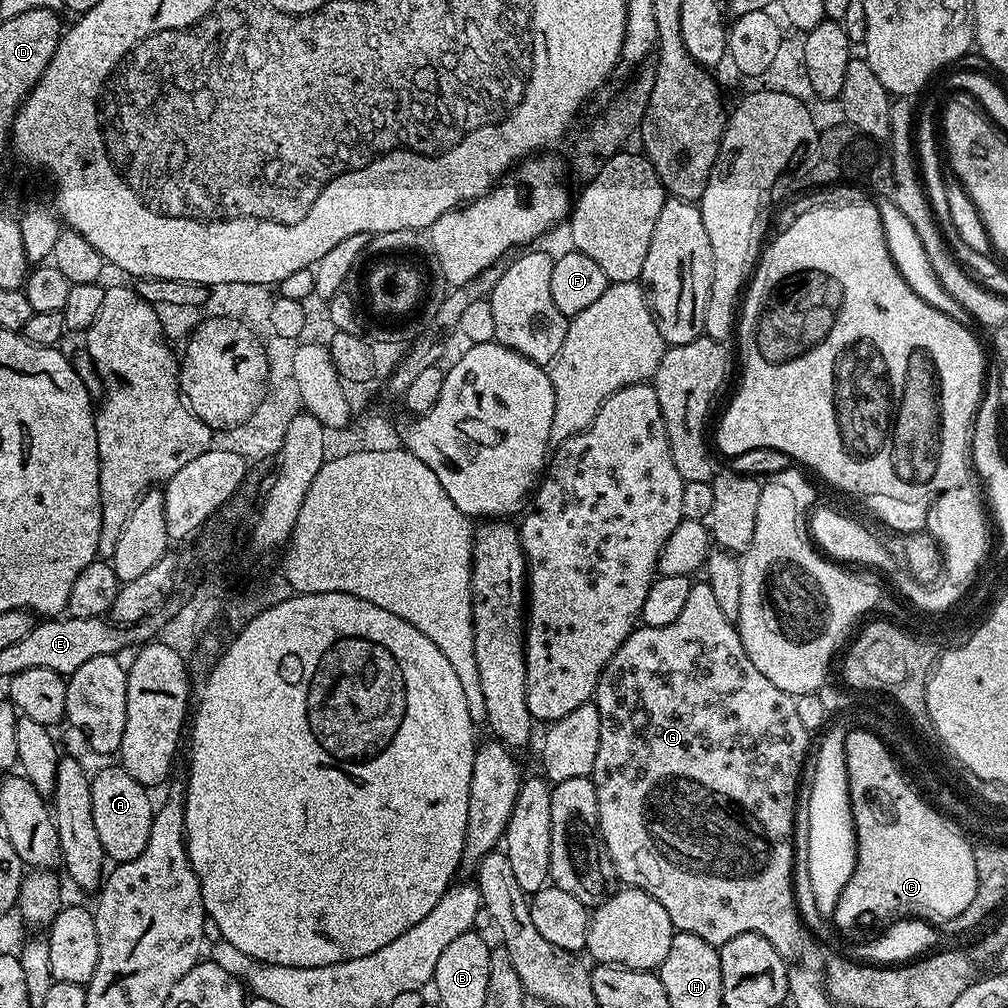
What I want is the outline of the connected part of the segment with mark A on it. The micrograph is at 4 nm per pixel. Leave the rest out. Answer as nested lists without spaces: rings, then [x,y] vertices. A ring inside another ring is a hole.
[[[122,766],[104,768],[91,777],[92,809],[94,827],[98,830],[98,839],[104,847],[104,855],[109,861],[121,864],[130,862],[146,850],[146,838],[150,838],[150,826],[154,811],[154,800],[148,797],[149,789],[139,784]]]

